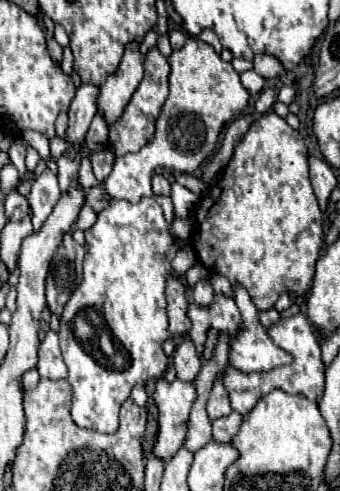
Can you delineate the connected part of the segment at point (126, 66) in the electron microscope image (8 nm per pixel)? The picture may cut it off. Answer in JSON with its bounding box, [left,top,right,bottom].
[97,45,143,125]

